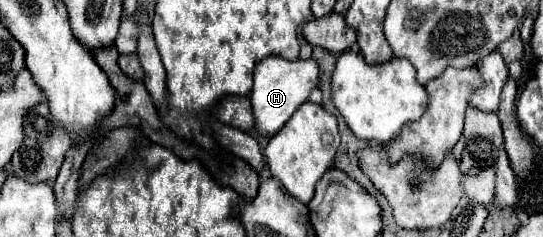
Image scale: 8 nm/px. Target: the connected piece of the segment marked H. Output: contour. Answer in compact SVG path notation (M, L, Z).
M267 57L255 67L253 75L253 95L251 95L251 105L253 105L253 131L261 137L273 137L297 111L301 103L307 101L311 89L317 87L319 79L319 67L313 59L307 61L287 61L279 57Z

